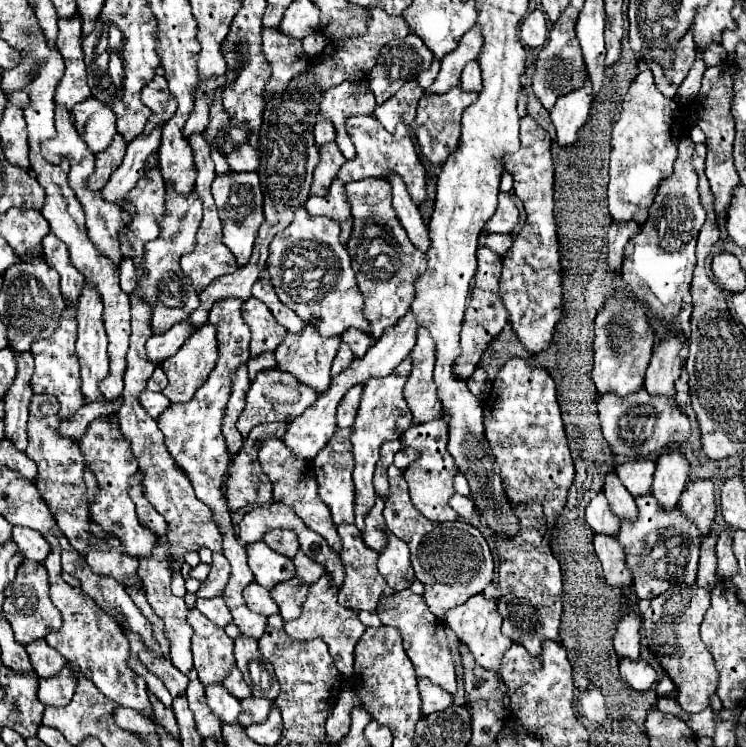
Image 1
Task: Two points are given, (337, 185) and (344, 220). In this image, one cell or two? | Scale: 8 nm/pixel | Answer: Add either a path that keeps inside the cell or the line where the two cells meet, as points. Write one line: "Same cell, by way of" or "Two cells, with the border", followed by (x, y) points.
Same cell, by way of (338, 203)

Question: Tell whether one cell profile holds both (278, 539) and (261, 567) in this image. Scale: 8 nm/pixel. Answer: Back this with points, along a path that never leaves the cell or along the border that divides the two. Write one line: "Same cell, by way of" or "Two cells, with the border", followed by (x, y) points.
Two cells, with the border (262, 540), (272, 551), (293, 560)

